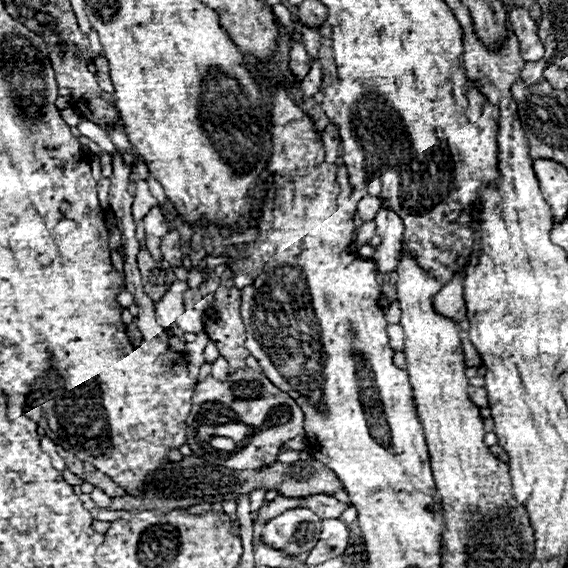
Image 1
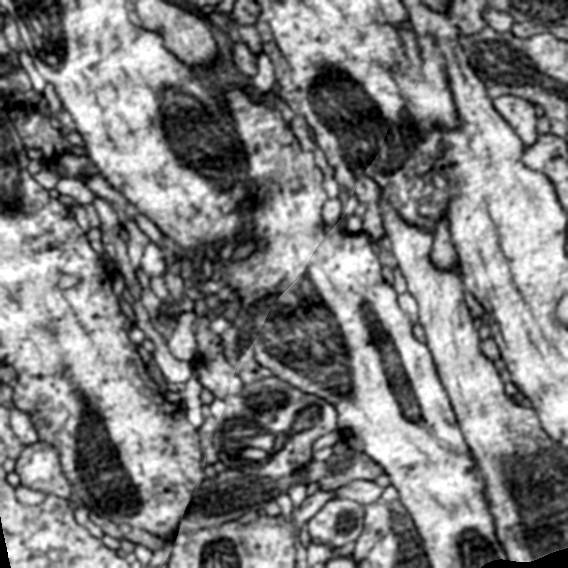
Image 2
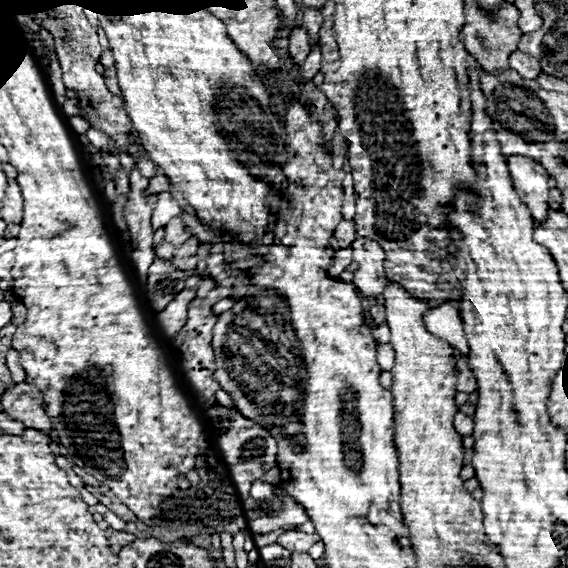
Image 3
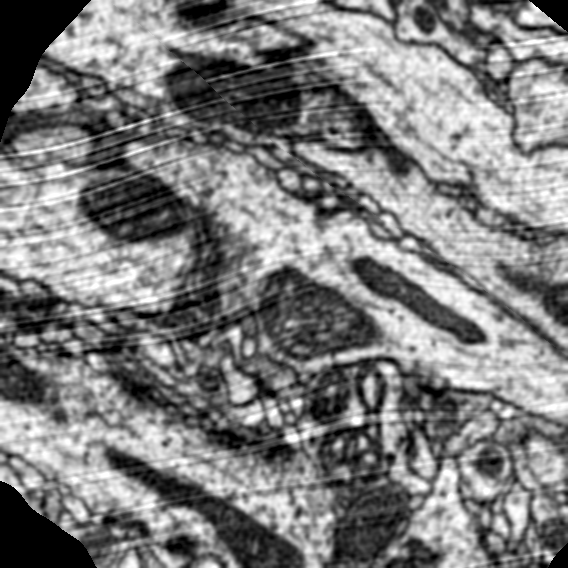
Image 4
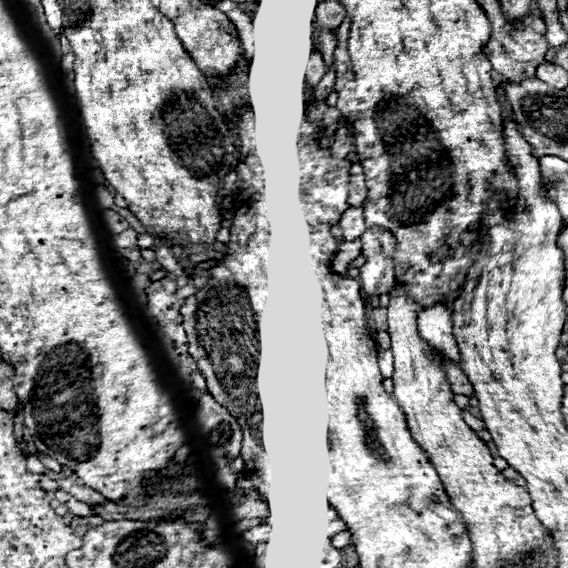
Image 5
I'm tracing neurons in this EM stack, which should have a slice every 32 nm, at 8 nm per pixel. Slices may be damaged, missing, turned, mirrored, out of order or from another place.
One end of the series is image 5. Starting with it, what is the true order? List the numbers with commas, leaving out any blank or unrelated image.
5, 3, 1, 2, 4

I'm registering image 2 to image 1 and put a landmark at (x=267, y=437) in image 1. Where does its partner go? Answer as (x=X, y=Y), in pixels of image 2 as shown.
(x=299, y=440)

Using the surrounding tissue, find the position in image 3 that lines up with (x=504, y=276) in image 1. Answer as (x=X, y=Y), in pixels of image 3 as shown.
(x=487, y=275)

